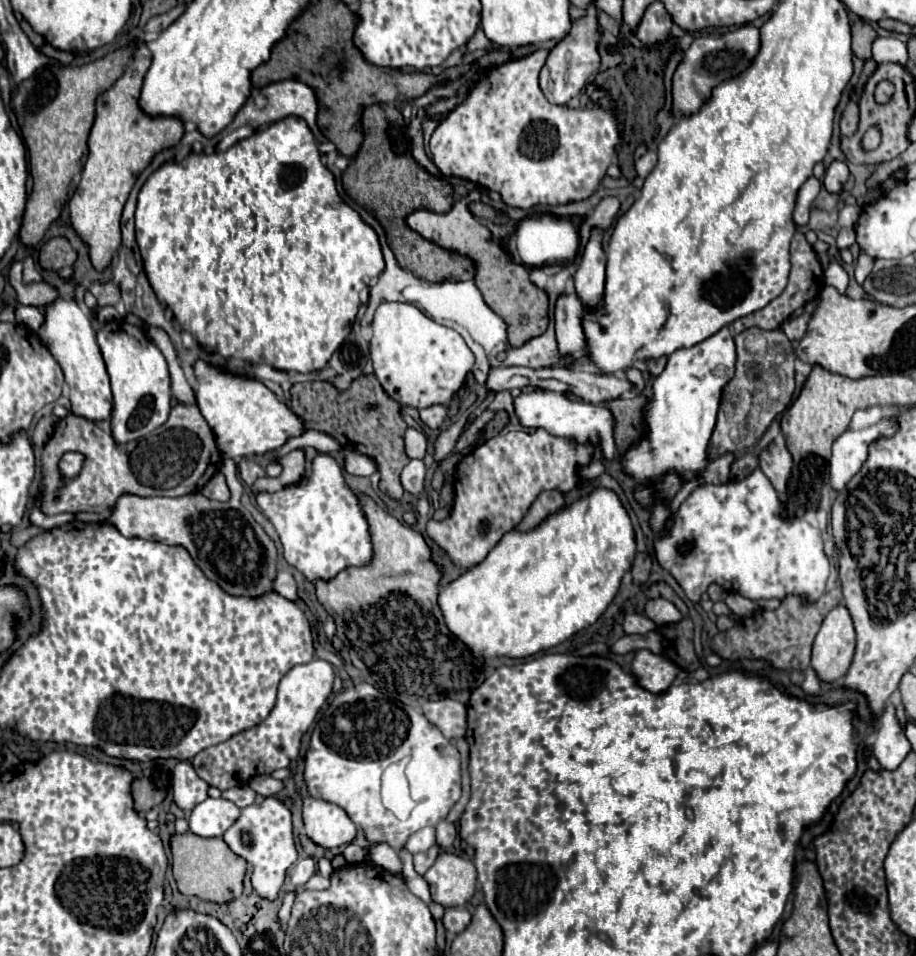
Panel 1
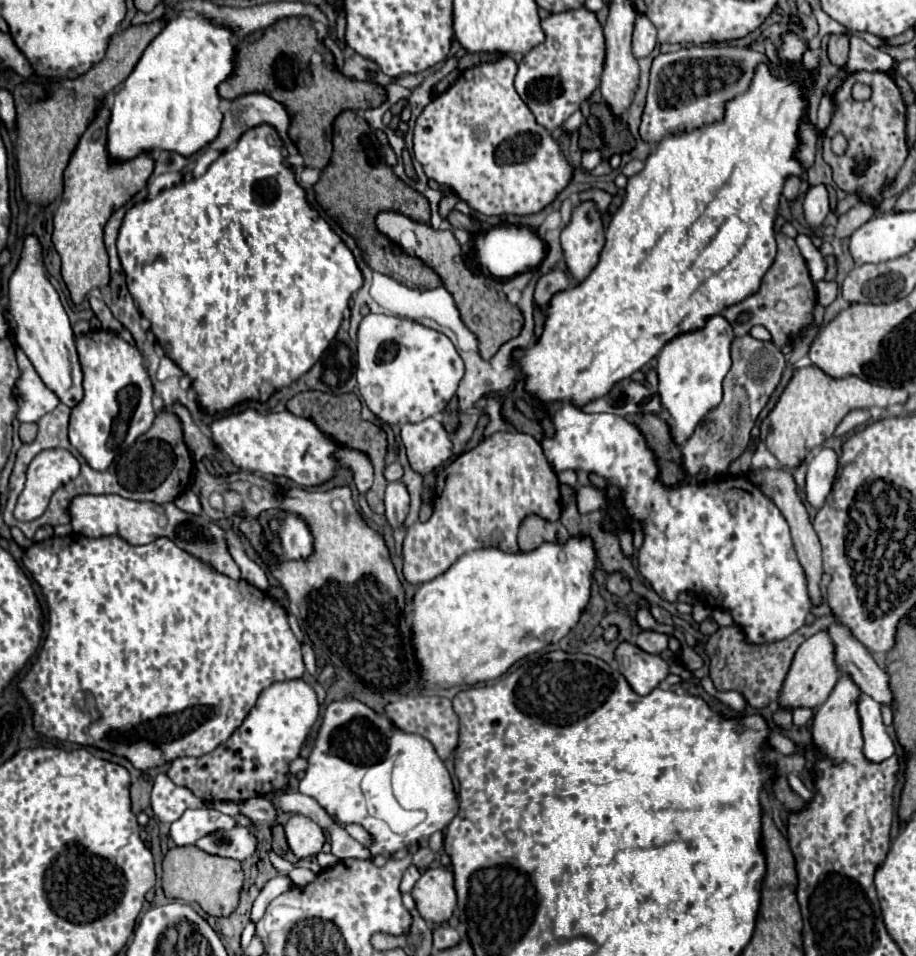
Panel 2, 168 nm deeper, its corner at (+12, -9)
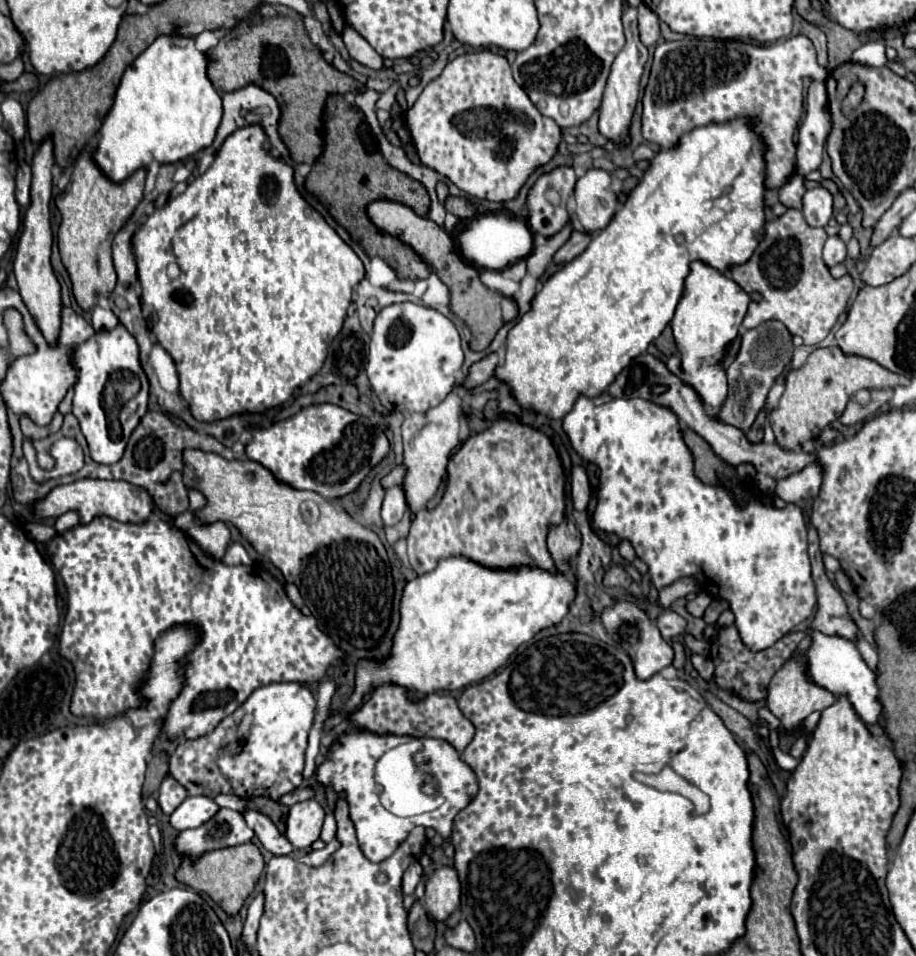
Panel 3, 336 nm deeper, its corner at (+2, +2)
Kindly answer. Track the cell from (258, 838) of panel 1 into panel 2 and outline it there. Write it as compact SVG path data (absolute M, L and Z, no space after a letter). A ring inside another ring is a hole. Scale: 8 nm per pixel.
M236 826L228 832L216 830L196 842L200 850L214 856L234 858L234 860L246 860L256 852L256 838L250 834L248 828Z

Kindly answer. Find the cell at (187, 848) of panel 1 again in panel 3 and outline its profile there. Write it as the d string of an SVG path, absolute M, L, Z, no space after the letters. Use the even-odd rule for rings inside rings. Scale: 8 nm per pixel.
M244 843L228 849L214 849L204 855L200 855L196 861L188 861L188 857L182 857L180 867L176 869L176 879L180 883L190 885L196 891L208 893L226 913L238 915L242 909L246 897L254 891L254 885L264 869L262 855L254 843Z

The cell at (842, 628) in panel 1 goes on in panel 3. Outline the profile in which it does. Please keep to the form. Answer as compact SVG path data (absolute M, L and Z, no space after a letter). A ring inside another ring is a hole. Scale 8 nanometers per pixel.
M806 651L800 655L794 655L770 681L768 687L768 699L766 705L770 707L770 711L782 721L782 725L786 727L786 731L792 731L798 723L802 723L804 717L808 717L812 711L822 711L826 707L830 707L836 701L836 695L830 693L828 689L816 685L810 681L808 677L808 661L806 661Z

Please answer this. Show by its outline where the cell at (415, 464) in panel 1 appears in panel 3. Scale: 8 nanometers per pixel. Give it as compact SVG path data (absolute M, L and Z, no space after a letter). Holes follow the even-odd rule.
M394 485L386 491L386 497L384 497L384 503L382 503L382 521L386 527L390 525L396 525L404 511L406 511L406 497L404 497L404 489L400 485Z

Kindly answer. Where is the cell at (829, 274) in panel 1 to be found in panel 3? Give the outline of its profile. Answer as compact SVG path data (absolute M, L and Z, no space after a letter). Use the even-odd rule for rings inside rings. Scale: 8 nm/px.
M838 235L828 237L828 241L824 243L822 258L828 267L834 267L838 263L844 263L848 257L848 249L846 249L846 241L842 241Z

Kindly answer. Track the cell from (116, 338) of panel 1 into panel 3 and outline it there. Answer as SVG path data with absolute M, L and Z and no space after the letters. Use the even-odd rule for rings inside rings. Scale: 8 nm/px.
M116 325L110 331L96 331L76 349L76 365L80 369L80 377L74 385L72 413L80 421L90 447L90 457L96 463L112 465L120 461L128 437L148 413L150 383L140 363L138 343L124 325Z

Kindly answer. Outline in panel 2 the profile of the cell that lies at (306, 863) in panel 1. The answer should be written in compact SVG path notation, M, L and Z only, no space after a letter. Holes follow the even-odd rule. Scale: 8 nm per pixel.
M278 876L278 878L268 880L266 886L260 890L258 898L256 898L254 904L252 904L250 922L258 922L258 920L264 916L264 910L266 910L266 906L270 904L270 900L272 900L274 896L278 896L280 892L284 892L286 888L290 888L290 886L292 886L292 882L290 882L288 876Z

